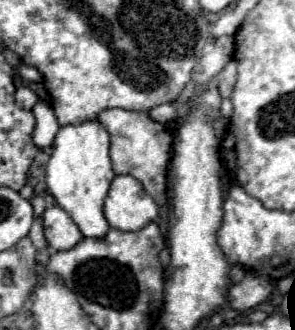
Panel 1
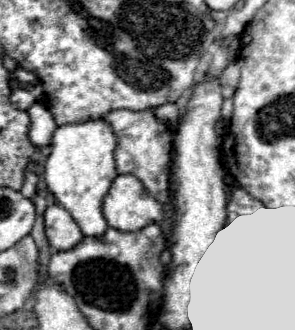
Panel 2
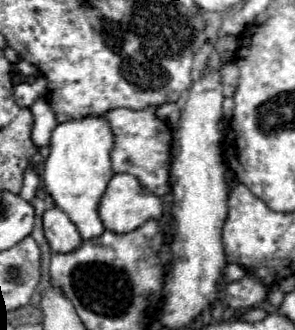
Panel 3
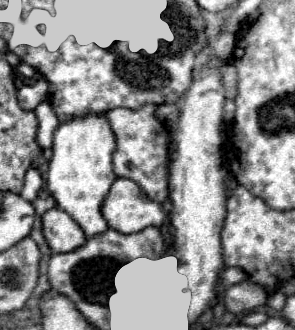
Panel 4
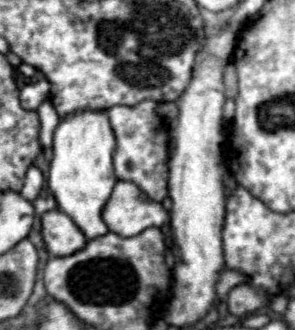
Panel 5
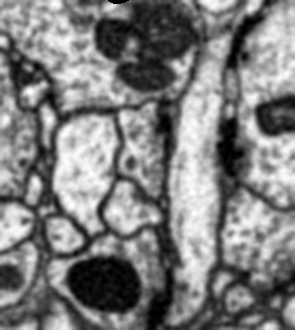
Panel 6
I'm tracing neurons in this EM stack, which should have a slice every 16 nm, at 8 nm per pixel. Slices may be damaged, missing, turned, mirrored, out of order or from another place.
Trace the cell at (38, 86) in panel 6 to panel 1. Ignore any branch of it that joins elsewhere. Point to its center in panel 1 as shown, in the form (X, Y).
(25, 99)

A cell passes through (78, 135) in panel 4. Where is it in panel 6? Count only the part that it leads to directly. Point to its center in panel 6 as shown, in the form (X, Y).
(88, 144)

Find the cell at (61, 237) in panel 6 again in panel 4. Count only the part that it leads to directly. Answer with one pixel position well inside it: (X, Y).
(64, 235)

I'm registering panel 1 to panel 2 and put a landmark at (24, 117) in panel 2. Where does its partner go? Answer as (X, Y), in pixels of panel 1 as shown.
(30, 117)

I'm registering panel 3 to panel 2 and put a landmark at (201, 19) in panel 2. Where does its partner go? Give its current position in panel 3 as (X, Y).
(192, 18)

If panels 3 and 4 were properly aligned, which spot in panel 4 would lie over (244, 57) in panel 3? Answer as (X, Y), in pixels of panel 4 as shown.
(240, 57)

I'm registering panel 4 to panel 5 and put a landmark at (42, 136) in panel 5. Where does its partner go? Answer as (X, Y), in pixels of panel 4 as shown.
(41, 137)

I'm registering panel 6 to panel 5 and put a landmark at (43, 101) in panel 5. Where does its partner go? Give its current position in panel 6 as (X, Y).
(42, 100)

